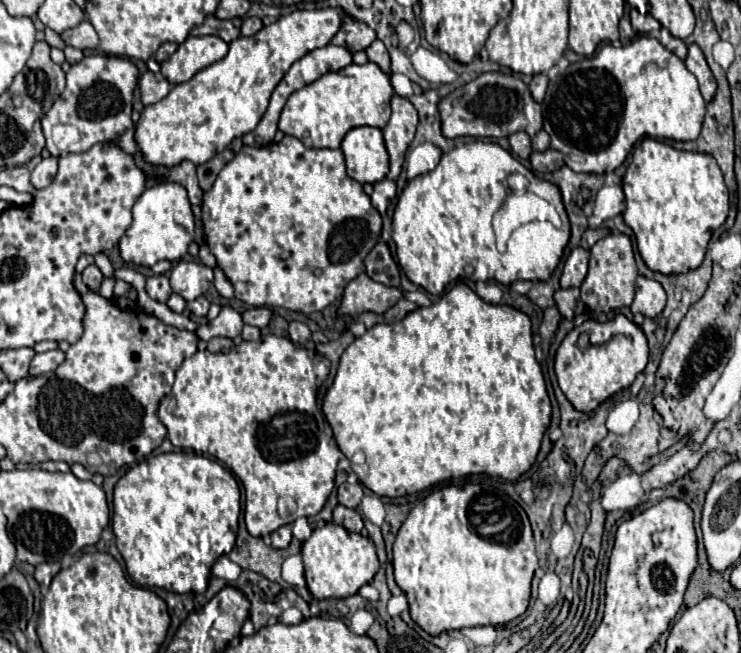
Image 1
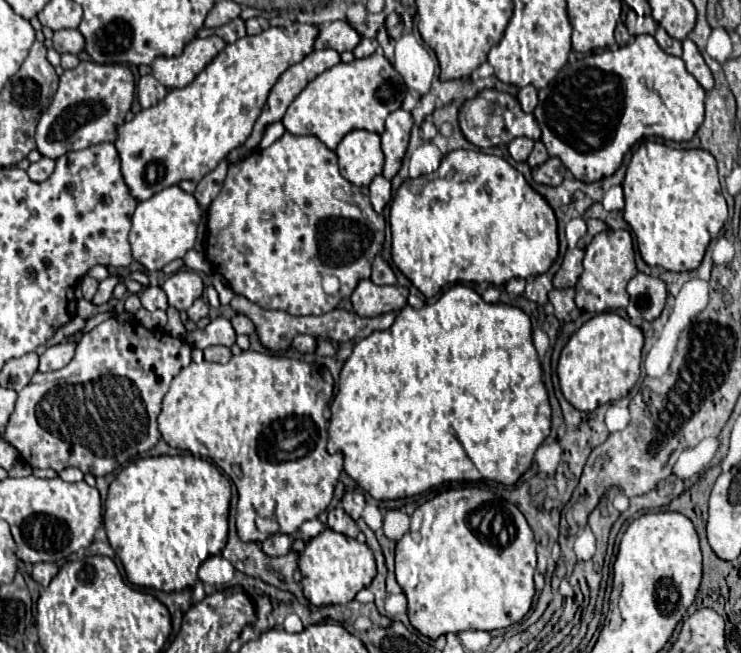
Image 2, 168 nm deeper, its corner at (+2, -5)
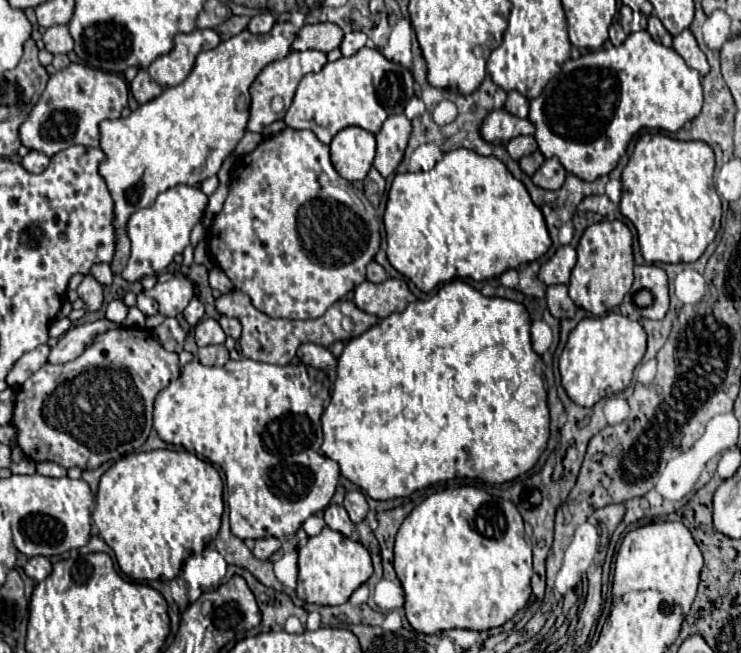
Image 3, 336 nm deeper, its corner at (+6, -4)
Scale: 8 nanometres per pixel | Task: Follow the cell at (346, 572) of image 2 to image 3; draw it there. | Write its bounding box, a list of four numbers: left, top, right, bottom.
[296,526,372,606]

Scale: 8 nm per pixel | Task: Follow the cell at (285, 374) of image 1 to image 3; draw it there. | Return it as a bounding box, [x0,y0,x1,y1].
[154,358,340,540]

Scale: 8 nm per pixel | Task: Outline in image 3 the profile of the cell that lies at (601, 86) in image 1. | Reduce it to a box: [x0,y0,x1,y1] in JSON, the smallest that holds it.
[528,30,700,182]

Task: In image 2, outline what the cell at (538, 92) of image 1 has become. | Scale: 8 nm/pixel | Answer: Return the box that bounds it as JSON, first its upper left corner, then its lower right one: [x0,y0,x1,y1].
[518,85,538,113]

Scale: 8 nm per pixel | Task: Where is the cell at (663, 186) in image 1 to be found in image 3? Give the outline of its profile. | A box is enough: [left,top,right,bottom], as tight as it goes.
[620,132,722,262]

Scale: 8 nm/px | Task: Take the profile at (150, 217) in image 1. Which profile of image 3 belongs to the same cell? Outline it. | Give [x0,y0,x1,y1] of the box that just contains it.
[122,184,208,284]

